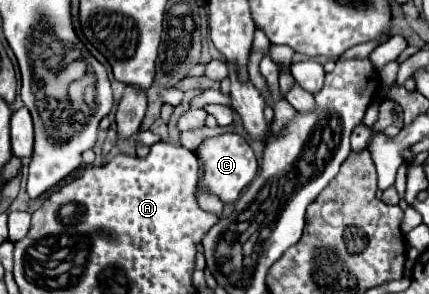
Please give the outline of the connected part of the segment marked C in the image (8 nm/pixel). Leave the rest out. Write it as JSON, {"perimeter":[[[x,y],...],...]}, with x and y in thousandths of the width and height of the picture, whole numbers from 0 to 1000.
{"perimeter":[[[531,449],[531,456],[499,463],[499,469],[476,469],[471,490],[452,517],[462,531],[462,551],[476,565],[471,639],[485,646],[490,660],[508,667],[522,694],[550,687],[559,653],[597,605],[597,585],[601,585],[597,531],[587,517],[583,490],[559,456]]]}

